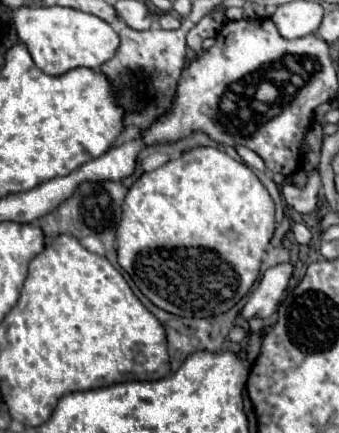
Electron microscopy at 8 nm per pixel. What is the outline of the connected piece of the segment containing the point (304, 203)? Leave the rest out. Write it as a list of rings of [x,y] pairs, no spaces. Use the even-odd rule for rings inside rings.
[[[317,169],[307,173],[307,183],[303,187],[296,187],[295,185],[284,185],[281,189],[287,205],[291,205],[297,213],[305,215],[311,213],[317,207],[317,195],[321,189],[321,179]]]

